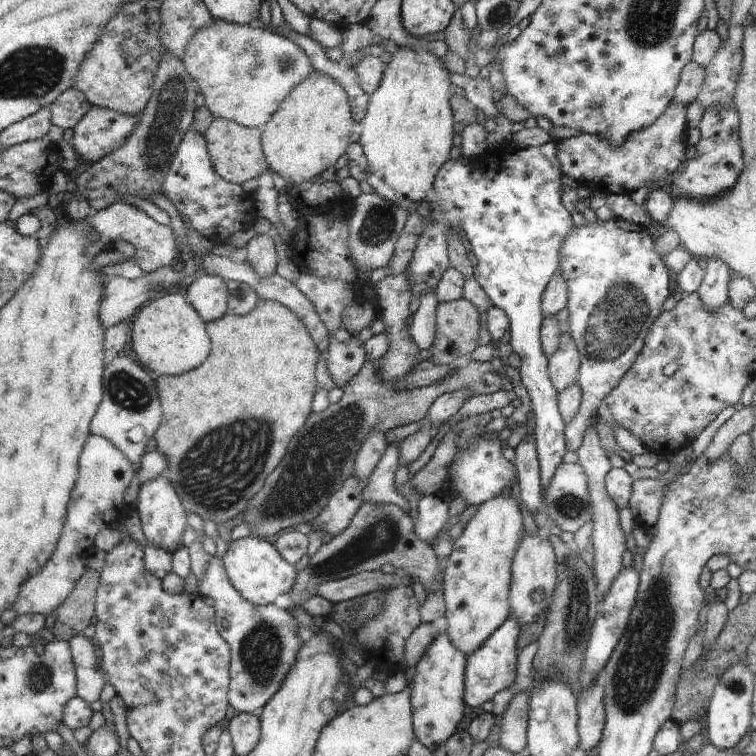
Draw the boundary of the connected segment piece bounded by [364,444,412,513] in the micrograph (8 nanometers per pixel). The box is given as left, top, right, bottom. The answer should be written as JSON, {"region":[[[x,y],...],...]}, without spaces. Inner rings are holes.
{"region":[[[402,445],[391,446],[386,452],[378,468],[374,471],[370,484],[364,493],[364,504],[397,504],[406,512],[412,510],[410,501],[396,491],[394,487],[396,480],[396,471],[400,466],[400,450]]]}

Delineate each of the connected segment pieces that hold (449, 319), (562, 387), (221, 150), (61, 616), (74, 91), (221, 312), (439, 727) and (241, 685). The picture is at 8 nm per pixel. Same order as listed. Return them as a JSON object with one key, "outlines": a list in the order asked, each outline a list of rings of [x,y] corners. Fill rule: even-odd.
{"outlines":[[[[469,299],[441,302],[438,307],[438,340],[431,348],[438,364],[453,364],[459,356],[468,356],[480,345],[480,316],[478,306]]],[[[565,331],[563,333],[562,350],[558,350],[558,354],[554,354],[554,358],[550,360],[550,376],[554,386],[557,387],[558,396],[570,390],[570,386],[576,384],[576,378],[579,375],[578,349],[571,334],[566,334]]],[[[216,119],[205,135],[209,139],[210,154],[213,155],[213,163],[218,174],[230,182],[241,185],[248,180],[259,179],[272,170],[263,145],[264,133],[261,128],[247,127],[228,119]]],[[[94,569],[88,572],[77,584],[77,589],[70,598],[57,610],[57,621],[54,630],[62,641],[70,641],[90,628],[94,616],[97,616],[98,589],[102,573]]],[[[72,87],[49,106],[53,111],[53,122],[60,128],[75,129],[91,111],[88,104],[90,102],[88,95],[82,89]]],[[[202,275],[189,286],[187,297],[207,323],[216,322],[229,313],[229,283],[218,275]]],[[[447,630],[438,636],[438,640],[434,640],[430,652],[422,658],[417,666],[417,671],[410,684],[413,690],[414,728],[417,733],[417,741],[422,742],[432,752],[438,753],[444,747],[444,744],[458,732],[458,726],[466,716],[468,666],[469,656],[466,656],[458,646],[454,646]]],[[[213,556],[206,572],[206,578],[199,583],[199,594],[215,600],[218,628],[233,646],[230,704],[240,713],[262,711],[297,665],[307,634],[303,629],[299,631],[300,623],[290,611],[275,604],[260,606],[250,602],[230,580],[225,559]]]]}

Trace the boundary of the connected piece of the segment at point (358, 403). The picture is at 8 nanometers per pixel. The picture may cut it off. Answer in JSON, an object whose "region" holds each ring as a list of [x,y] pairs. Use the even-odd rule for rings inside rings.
{"region":[[[366,361],[362,372],[352,380],[348,388],[344,389],[345,394],[339,403],[332,403],[326,410],[310,414],[305,428],[293,438],[289,453],[286,454],[282,464],[270,475],[264,490],[254,497],[252,506],[245,512],[245,521],[250,526],[251,536],[272,538],[284,528],[294,528],[299,524],[314,522],[320,512],[330,504],[332,496],[340,492],[346,480],[354,475],[357,454],[362,450],[362,444],[368,440],[372,432],[386,433],[394,428],[413,427],[416,422],[427,418],[431,406],[446,392],[463,390],[467,391],[470,397],[479,394],[494,394],[502,389],[503,381],[502,376],[494,370],[492,361],[471,361],[454,371],[452,378],[446,380],[444,384],[440,382],[436,386],[418,387],[410,392],[396,392],[382,382],[376,370],[376,363]]]}

